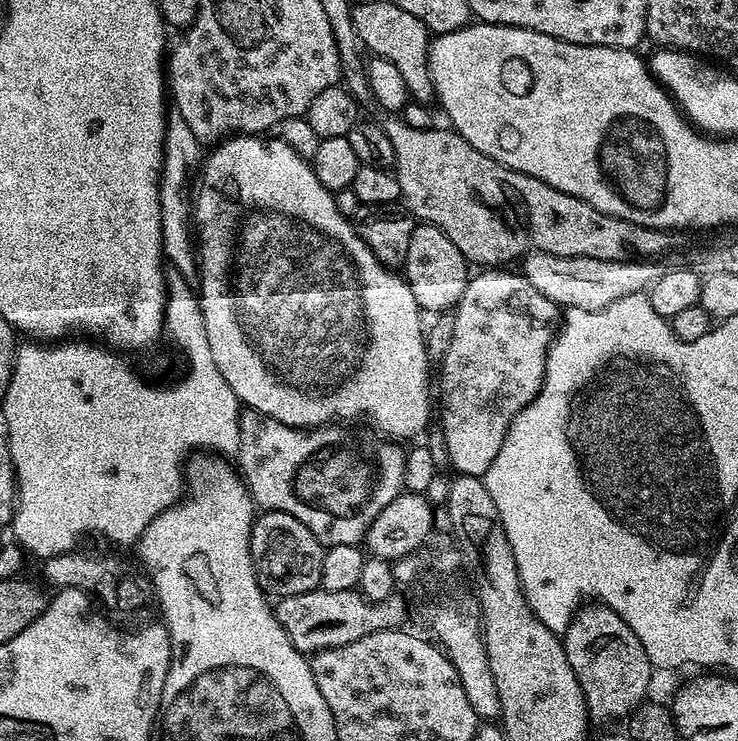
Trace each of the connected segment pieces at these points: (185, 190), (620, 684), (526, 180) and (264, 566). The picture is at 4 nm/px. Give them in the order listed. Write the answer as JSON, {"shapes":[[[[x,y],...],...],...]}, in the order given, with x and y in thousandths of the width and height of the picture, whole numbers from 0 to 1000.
{"shapes":[[[[232,144],[226,152],[226,173],[222,182],[222,213],[218,221],[217,282],[221,294],[221,337],[229,358],[256,381],[270,377],[270,352],[263,339],[263,318],[259,308],[257,248],[255,229],[272,220],[274,197],[252,166],[247,151]]],[[[812,812],[787,819],[775,833],[762,862],[767,888],[772,888],[772,899],[789,926],[797,969],[804,978],[844,973],[874,949],[877,939],[873,938],[883,923],[886,899],[870,866],[864,866],[864,856],[848,845],[846,835],[831,821]]],[[[546,159],[522,161],[519,170],[534,197],[534,236],[546,274],[553,274],[551,285],[565,298],[585,302],[599,310],[599,316],[604,316],[604,321],[610,321],[610,327],[615,327],[615,332],[626,337],[636,358],[683,359],[687,358],[683,356],[687,351],[703,352],[717,340],[738,340],[752,345],[793,345],[847,356],[855,351],[888,352],[890,348],[900,348],[894,345],[902,344],[911,335],[909,312],[864,305],[859,300],[816,289],[789,267],[778,267],[762,256],[751,256],[751,251],[736,248],[718,235],[688,227],[669,213],[642,202],[637,192],[631,192],[606,171],[562,174]]],[[[358,688],[343,700],[339,721],[341,762],[352,792],[370,806],[430,798],[434,794],[440,744],[440,735],[434,733],[434,727],[409,703],[393,694]]]]}

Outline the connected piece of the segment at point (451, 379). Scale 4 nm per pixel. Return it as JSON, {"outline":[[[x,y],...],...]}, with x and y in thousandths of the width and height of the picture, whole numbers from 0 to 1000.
{"outline":[[[650,364],[638,374],[626,397],[626,402],[619,408],[612,428],[615,429],[615,456],[600,471],[602,493],[596,497],[596,540],[593,534],[593,567],[602,576],[602,605],[607,609],[607,621],[618,630],[619,638],[631,642],[654,644],[661,636],[661,630],[675,618],[675,607],[680,607],[680,596],[696,570],[696,564],[720,540],[732,529],[732,522],[737,514],[737,501],[743,487],[743,470],[748,466],[748,456],[756,447],[756,433],[760,430],[762,421],[752,406],[747,405],[740,397],[732,397],[718,386],[718,381],[703,366],[683,367],[688,364]]]}

